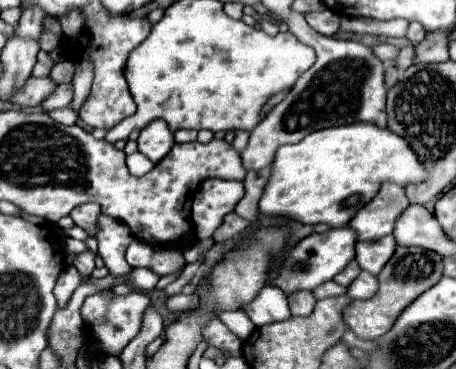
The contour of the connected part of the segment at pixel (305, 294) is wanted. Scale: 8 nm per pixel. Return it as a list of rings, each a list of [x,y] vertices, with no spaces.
[[[299,290],[289,294],[289,308],[293,316],[309,316],[313,306],[315,306],[315,296],[309,290]]]

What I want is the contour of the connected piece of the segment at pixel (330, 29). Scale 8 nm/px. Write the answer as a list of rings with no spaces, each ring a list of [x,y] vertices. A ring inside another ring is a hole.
[[[325,8],[321,12],[307,12],[305,20],[315,32],[325,34],[325,36],[335,36],[339,32],[339,24],[341,24],[341,18],[329,8]]]

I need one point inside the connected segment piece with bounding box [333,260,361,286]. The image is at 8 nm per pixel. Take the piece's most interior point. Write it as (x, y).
(349, 273)

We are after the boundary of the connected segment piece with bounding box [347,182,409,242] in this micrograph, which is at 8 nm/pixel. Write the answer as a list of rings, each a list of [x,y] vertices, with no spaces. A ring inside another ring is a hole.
[[[383,184],[379,194],[365,204],[353,216],[353,220],[347,224],[357,232],[357,242],[365,240],[379,240],[381,236],[387,236],[393,232],[397,216],[409,206],[409,200],[405,196],[405,188],[397,184]]]

